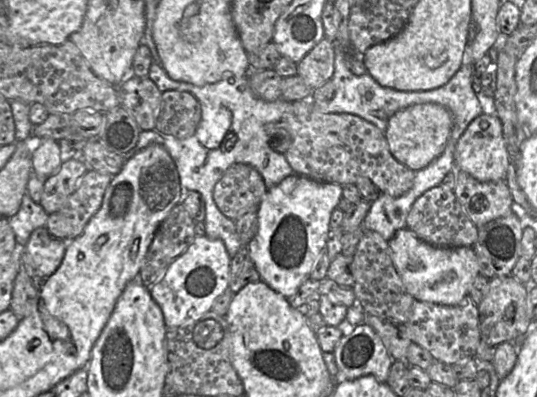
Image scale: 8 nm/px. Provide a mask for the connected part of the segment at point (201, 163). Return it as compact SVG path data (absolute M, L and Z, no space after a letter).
M153 62L148 77L157 85L161 93L177 90L194 95L201 105L201 121L196 132L186 139L162 135L155 130L142 130L136 147L124 155L125 160L132 158L151 144L161 144L176 164L182 189L196 191L202 195L205 202L207 200L206 213L208 198L215 202L213 198L215 184L235 163L244 163L255 168L262 176L267 189L294 173L284 154L275 152L268 145L266 135L267 124L281 121L292 102L282 98L273 102L257 98L250 88L248 76L196 86L171 79L162 66Z

